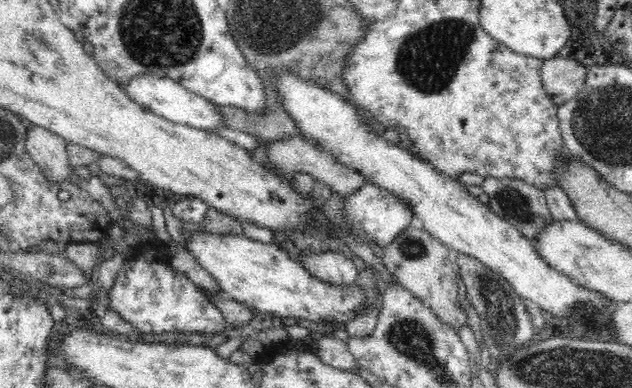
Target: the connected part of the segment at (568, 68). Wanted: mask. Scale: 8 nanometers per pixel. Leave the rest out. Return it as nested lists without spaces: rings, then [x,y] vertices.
[[[564,57],[548,58],[541,67],[540,77],[546,94],[558,107],[580,94],[586,79],[586,67]]]

